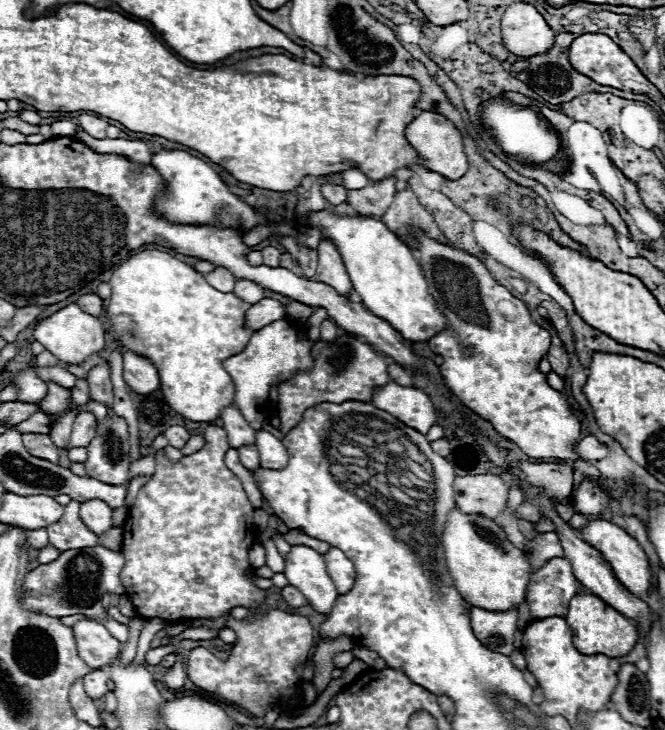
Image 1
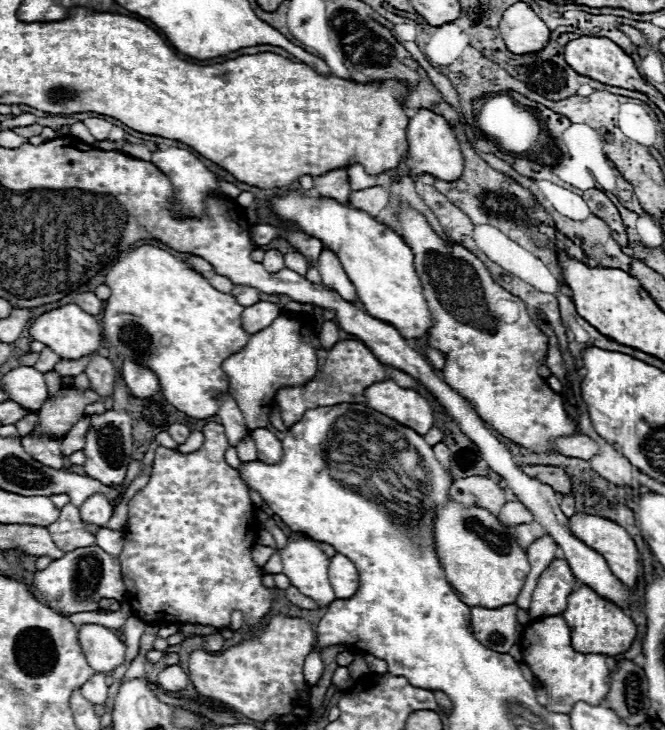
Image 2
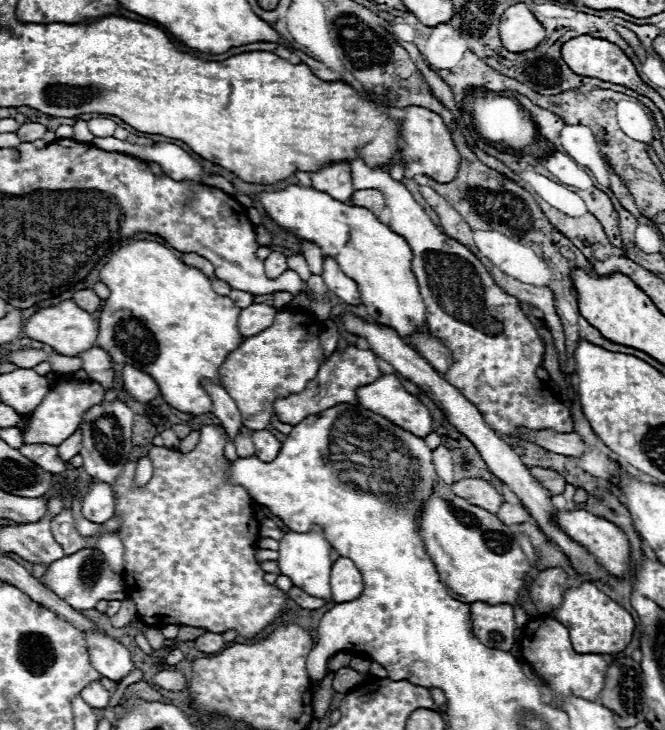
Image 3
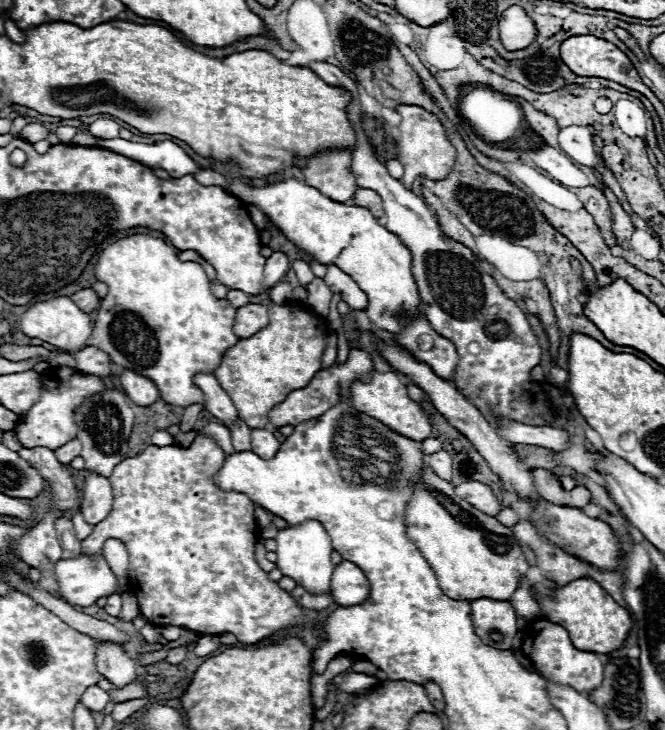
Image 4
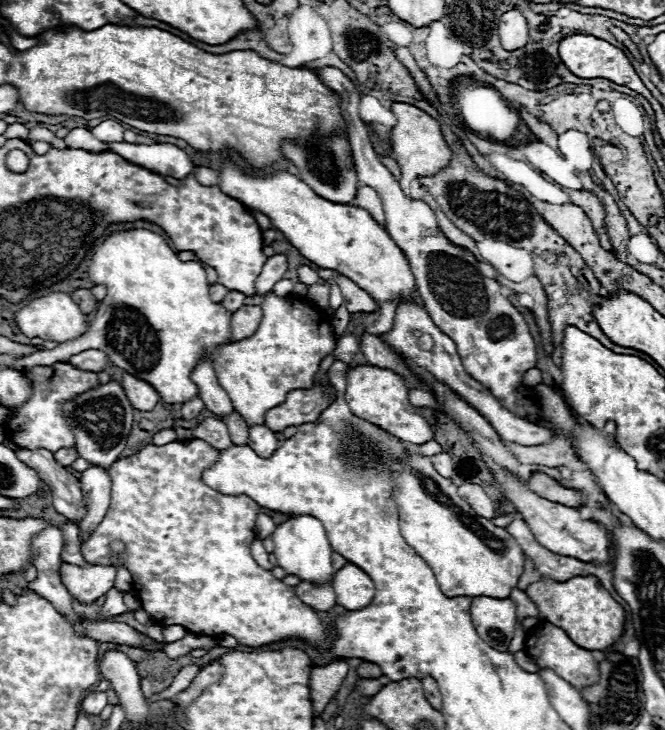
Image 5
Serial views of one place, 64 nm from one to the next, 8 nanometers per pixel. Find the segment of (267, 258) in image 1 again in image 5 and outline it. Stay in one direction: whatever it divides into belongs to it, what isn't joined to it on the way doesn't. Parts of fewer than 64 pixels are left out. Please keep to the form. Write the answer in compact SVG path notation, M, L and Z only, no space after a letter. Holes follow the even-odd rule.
M282 254L268 258L256 280L256 294L258 296L268 294L274 288L274 284L284 278L284 272L286 272L286 258Z

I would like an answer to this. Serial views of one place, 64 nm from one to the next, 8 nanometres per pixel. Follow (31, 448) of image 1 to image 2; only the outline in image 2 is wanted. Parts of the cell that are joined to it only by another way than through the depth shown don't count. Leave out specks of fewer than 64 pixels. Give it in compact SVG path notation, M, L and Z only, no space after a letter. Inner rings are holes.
M24 436L22 446L28 454L32 454L32 458L36 458L38 462L44 462L44 466L52 466L52 468L60 470L64 464L62 454L60 454L60 442L56 442L56 440Z

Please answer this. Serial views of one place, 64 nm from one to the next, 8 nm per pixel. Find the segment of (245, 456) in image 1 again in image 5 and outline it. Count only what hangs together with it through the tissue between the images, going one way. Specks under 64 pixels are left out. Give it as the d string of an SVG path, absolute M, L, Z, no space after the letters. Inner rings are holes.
M232 412L232 414L224 416L224 422L228 426L232 442L238 446L244 446L248 442L248 424L244 422L244 418L238 412Z

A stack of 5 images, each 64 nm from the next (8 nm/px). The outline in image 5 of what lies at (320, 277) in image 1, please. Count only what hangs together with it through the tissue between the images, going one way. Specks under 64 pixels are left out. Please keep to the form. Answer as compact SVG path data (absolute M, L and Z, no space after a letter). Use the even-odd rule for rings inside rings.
M338 274L334 282L340 286L340 290L344 294L344 304L348 308L348 312L354 314L354 312L376 312L376 310L380 310L380 304L366 290L358 288L350 278Z

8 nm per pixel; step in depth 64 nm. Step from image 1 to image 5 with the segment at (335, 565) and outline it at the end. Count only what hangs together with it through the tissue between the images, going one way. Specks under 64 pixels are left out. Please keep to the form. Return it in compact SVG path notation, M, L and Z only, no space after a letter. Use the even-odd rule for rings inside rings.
M346 564L334 574L336 602L346 610L360 610L368 606L376 594L370 576L354 564Z

